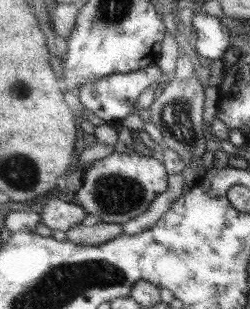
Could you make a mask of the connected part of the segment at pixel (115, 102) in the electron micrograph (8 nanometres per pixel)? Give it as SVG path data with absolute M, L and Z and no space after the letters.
M152 63L131 73L114 73L103 76L96 79L96 82L90 82L90 84L84 84L82 88L78 88L76 95L80 98L83 106L91 110L98 118L105 121L122 121L128 116L128 112L132 110L140 94L160 80L165 81L162 69L157 64Z

